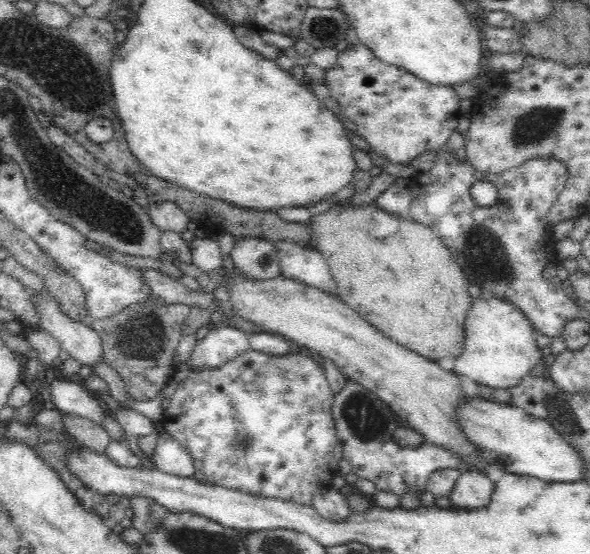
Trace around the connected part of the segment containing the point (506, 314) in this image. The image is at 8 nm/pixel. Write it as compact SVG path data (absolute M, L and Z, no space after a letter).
M482 296L468 310L464 349L456 358L454 372L466 375L480 386L508 390L516 387L525 375L538 371L546 352L538 347L534 330L524 313L512 303Z

